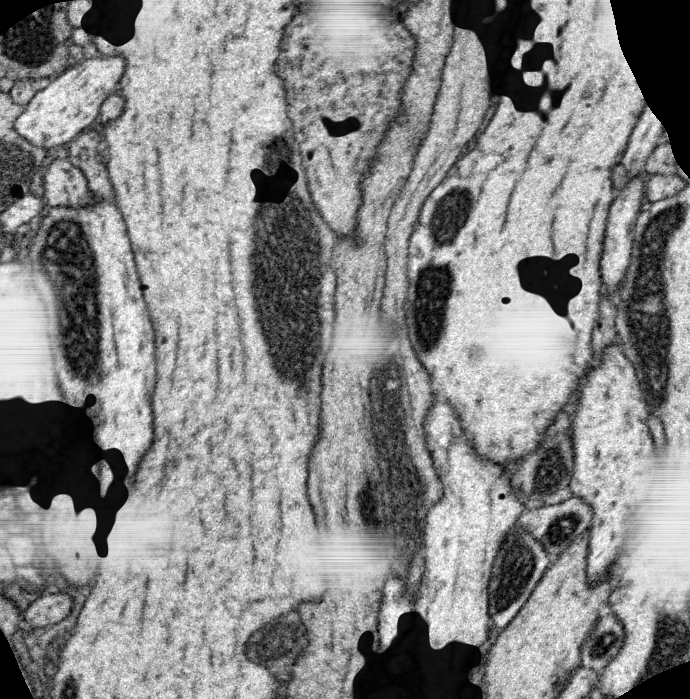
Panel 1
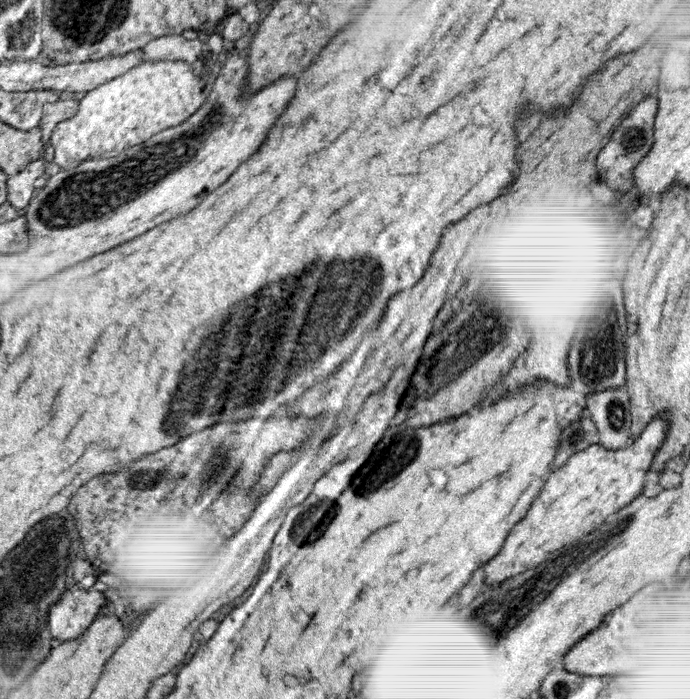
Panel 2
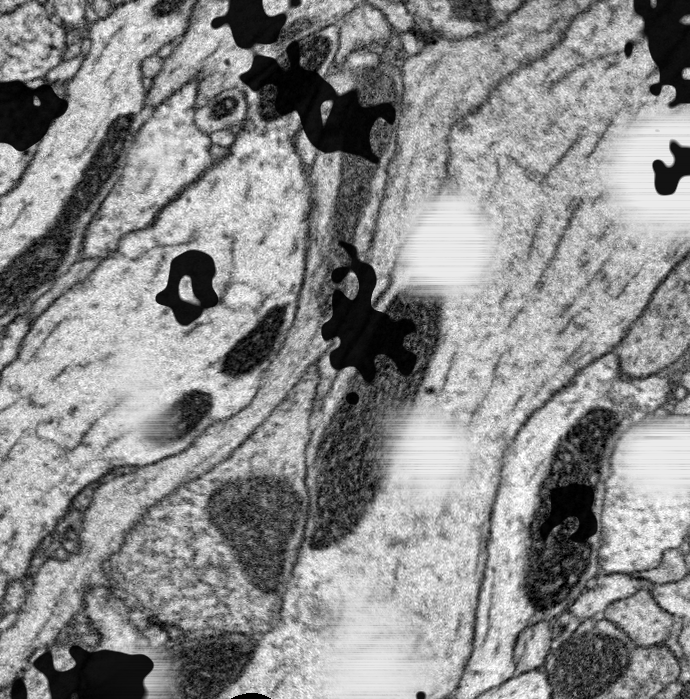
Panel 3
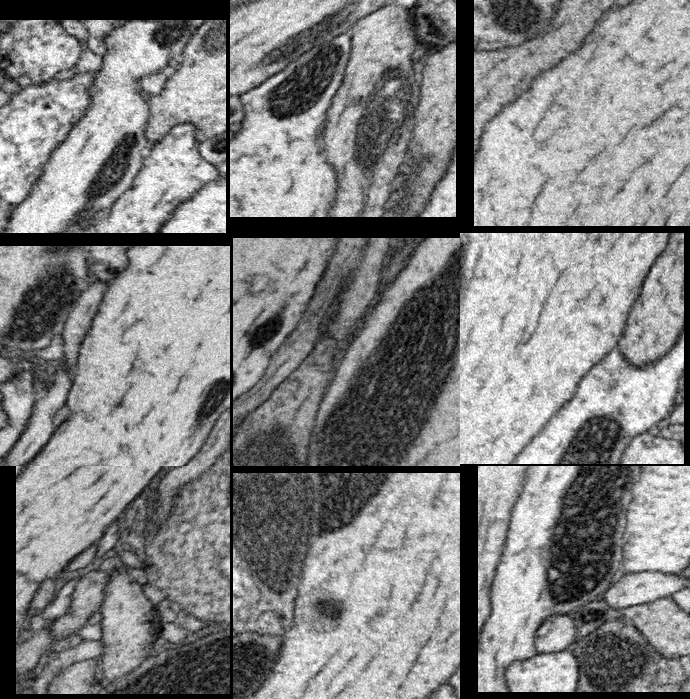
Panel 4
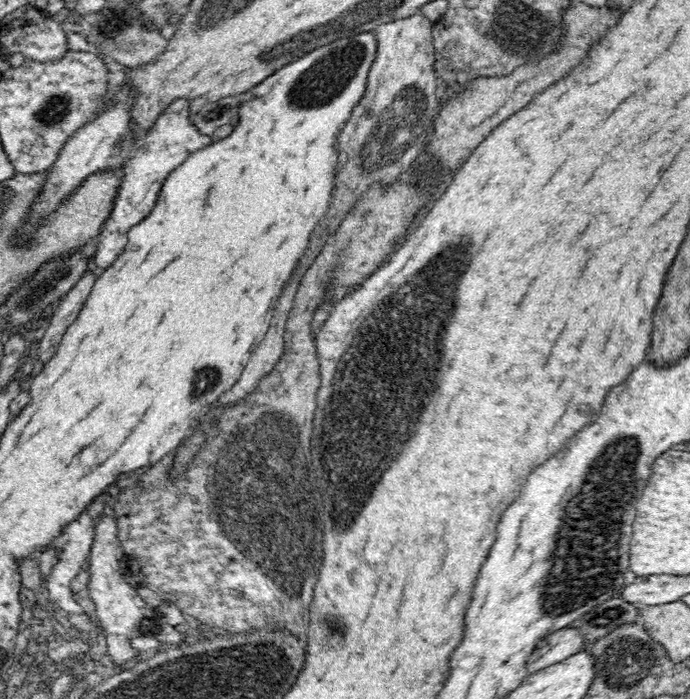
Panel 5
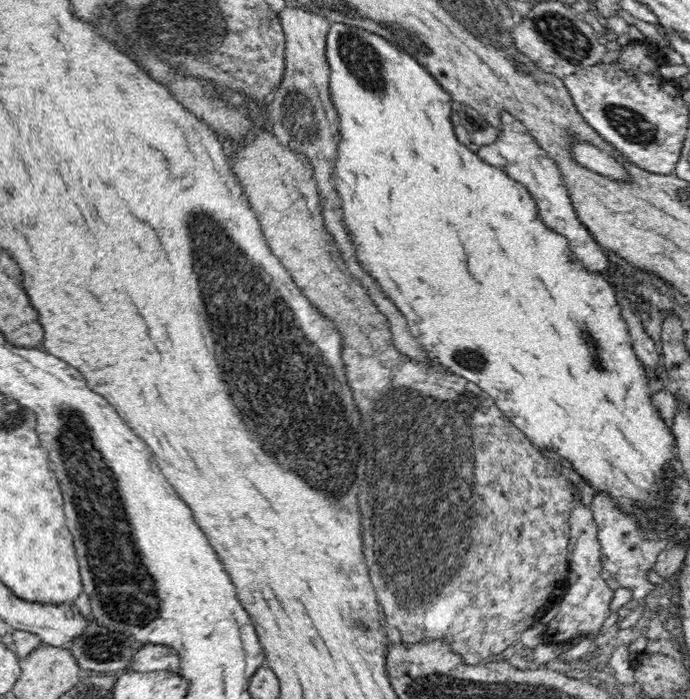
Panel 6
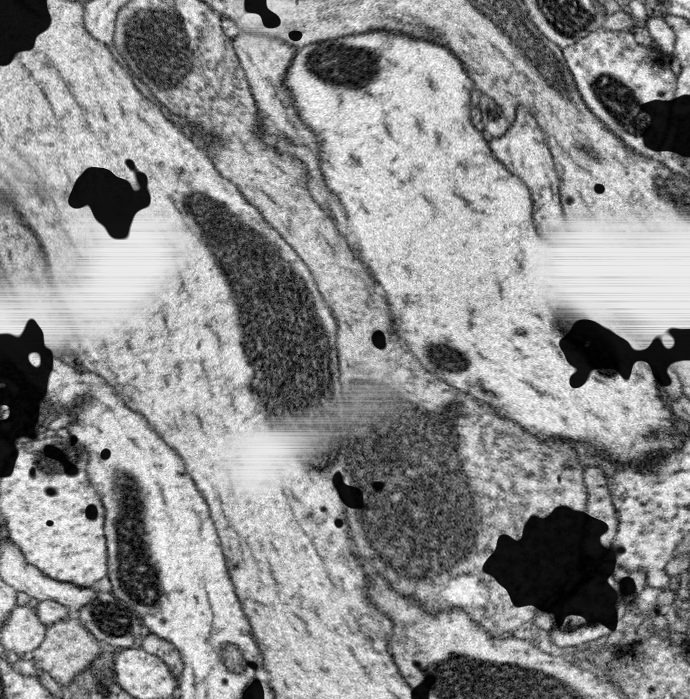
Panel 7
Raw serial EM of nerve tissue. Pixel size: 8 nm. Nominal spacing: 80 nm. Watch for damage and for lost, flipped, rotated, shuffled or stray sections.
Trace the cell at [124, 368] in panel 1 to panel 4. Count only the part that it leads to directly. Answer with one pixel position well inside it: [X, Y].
[565, 549]

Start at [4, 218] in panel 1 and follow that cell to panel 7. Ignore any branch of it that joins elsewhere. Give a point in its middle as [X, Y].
[16, 573]

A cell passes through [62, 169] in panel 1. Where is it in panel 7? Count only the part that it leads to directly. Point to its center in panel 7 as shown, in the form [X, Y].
[163, 650]

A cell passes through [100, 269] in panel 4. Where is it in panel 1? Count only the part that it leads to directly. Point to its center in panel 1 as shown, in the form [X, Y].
[617, 466]

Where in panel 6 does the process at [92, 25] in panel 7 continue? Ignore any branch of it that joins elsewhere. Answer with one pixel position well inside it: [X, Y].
[86, 0]

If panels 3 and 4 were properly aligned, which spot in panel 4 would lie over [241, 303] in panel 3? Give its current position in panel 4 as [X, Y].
[255, 291]

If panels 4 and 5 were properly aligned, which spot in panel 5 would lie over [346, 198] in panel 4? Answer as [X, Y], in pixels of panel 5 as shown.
[323, 219]

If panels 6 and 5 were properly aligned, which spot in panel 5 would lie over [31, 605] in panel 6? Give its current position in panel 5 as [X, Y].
[682, 577]

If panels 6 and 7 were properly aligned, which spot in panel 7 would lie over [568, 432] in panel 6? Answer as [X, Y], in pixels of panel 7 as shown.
[582, 430]

